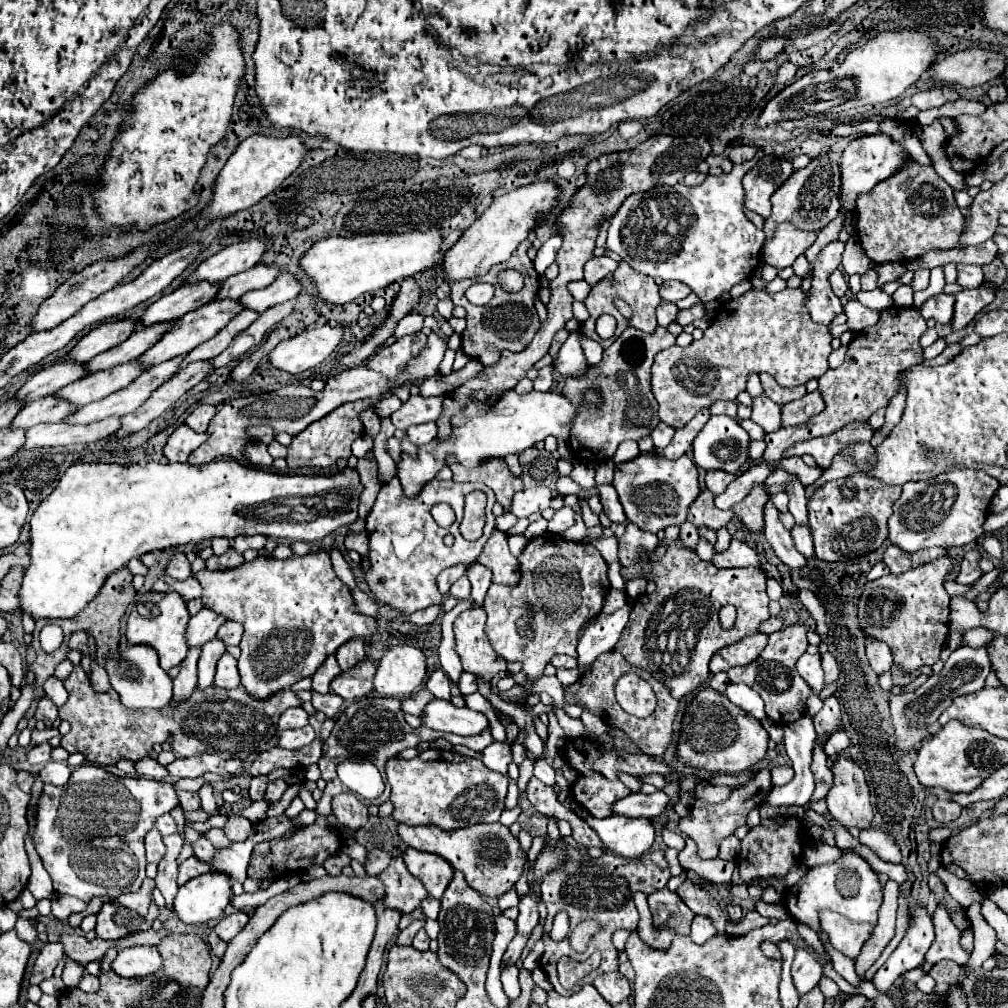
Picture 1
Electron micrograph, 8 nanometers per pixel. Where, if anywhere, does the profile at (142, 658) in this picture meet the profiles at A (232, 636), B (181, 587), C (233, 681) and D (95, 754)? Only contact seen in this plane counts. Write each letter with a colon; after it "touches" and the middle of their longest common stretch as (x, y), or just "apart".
A: apart
B: apart
C: apart
D: touches (135, 708)

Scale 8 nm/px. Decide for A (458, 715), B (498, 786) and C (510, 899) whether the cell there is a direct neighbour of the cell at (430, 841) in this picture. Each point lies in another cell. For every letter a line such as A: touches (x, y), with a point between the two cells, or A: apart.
A: apart
B: touches (456, 829)
C: touches (505, 892)

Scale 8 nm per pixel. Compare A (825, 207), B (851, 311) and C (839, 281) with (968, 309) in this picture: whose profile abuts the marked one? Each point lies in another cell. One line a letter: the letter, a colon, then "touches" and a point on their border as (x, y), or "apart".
A: apart
B: apart
C: apart

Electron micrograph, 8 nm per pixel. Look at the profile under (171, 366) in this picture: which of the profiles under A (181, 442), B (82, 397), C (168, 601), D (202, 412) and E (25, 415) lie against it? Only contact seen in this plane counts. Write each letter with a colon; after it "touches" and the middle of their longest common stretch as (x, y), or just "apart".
A: apart
B: touches (112, 392)
C: apart
D: apart
E: touches (69, 414)

